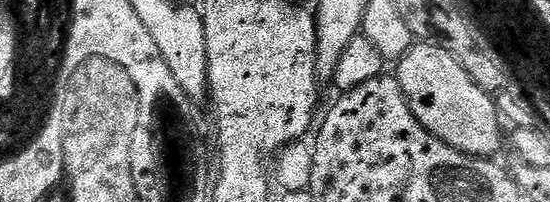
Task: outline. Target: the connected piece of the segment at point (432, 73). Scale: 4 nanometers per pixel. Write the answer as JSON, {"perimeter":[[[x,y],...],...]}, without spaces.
{"perimeter":[[[417,42],[395,67],[396,80],[402,85],[402,93],[414,117],[431,135],[467,155],[492,157],[497,154],[502,116],[490,96],[446,49]]]}

